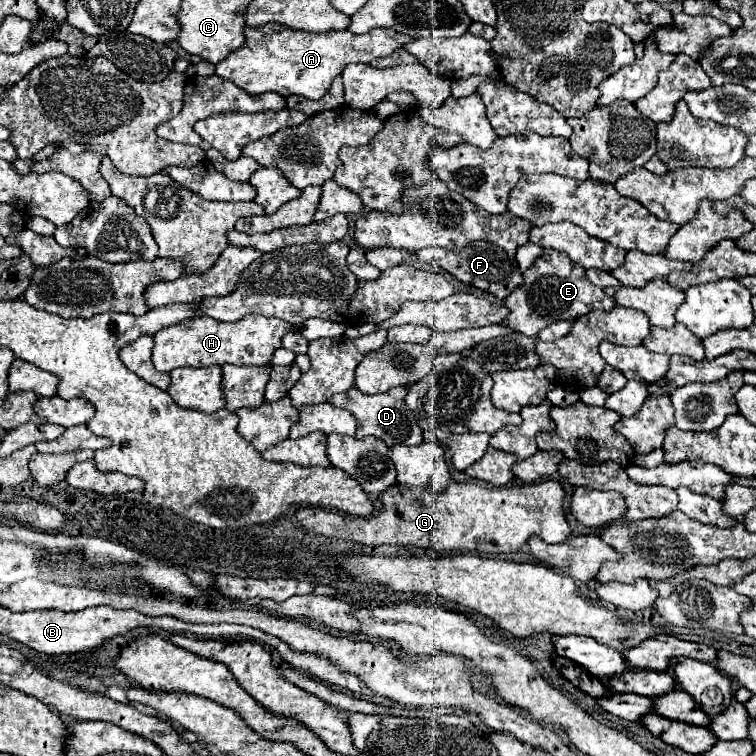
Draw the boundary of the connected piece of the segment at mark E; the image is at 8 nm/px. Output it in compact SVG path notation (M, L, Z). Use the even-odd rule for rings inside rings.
M542 250L536 262L522 274L522 280L522 286L514 288L512 294L504 298L504 306L510 310L506 326L530 338L536 338L544 326L556 320L576 320L590 310L614 308L614 300L586 278L586 270L558 250Z

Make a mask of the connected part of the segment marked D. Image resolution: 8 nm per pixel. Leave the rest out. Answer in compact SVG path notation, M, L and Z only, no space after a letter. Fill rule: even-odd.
M398 386L392 388L384 394L374 394L374 396L366 396L362 394L358 388L350 388L344 394L334 394L334 398L330 398L330 404L338 406L338 408L346 408L348 412L352 412L358 420L358 438L364 436L376 436L380 440L384 440L388 446L396 446L396 444L406 444L406 446L414 446L422 442L422 430L414 418L414 414L410 412L410 408L404 404L406 398L406 388Z

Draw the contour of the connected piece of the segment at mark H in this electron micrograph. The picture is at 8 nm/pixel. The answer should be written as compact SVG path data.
M250 314L240 322L220 322L210 316L192 318L176 326L168 326L154 336L152 362L158 372L172 372L180 366L264 366L270 362L272 352L282 346L282 336L292 328L292 324L280 318L266 318L260 314Z

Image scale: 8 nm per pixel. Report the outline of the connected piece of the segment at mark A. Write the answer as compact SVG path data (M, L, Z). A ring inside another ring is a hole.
M276 22L264 24L260 28L246 26L246 44L230 54L222 62L216 64L216 74L220 78L232 80L236 86L246 90L248 94L264 94L264 92L278 92L282 96L298 94L310 100L320 100L332 80L342 74L342 70L352 62L370 64L376 58L386 58L398 48L406 46L412 38L400 34L396 30L376 28L368 34L352 34L350 30L344 32L304 32L292 30L288 26L280 26Z

